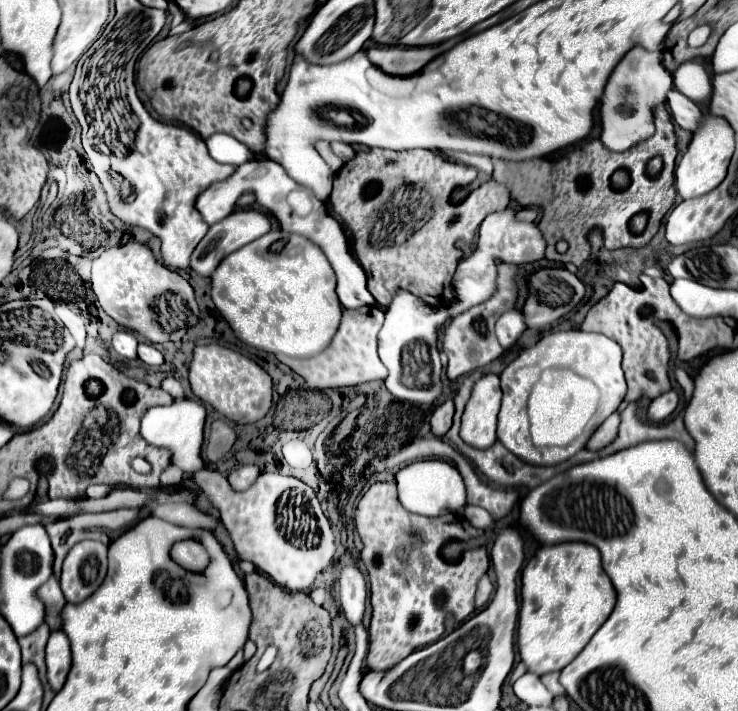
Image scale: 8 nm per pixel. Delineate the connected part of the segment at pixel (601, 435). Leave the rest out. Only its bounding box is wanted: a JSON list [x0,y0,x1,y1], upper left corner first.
[586,412,620,450]

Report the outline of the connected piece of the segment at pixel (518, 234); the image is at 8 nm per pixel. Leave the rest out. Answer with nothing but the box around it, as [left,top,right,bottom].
[450,208,546,316]

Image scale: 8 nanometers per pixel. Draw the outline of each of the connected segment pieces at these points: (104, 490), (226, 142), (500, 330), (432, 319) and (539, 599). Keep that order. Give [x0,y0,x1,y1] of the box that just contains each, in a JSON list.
[[84,484,116,498],[206,134,254,164],[496,310,526,350],[378,290,448,404],[518,542,616,674]]

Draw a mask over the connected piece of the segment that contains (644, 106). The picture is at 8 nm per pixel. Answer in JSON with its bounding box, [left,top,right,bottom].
[600,46,672,152]

